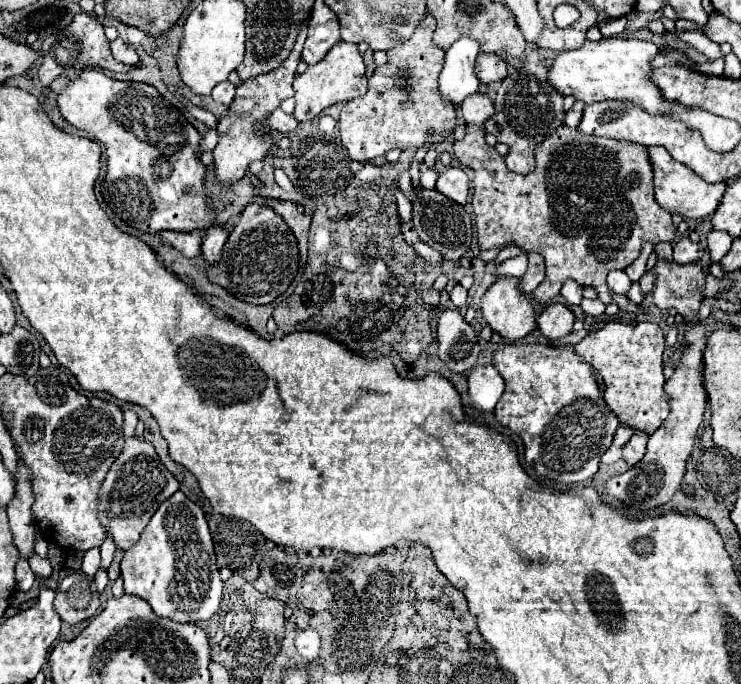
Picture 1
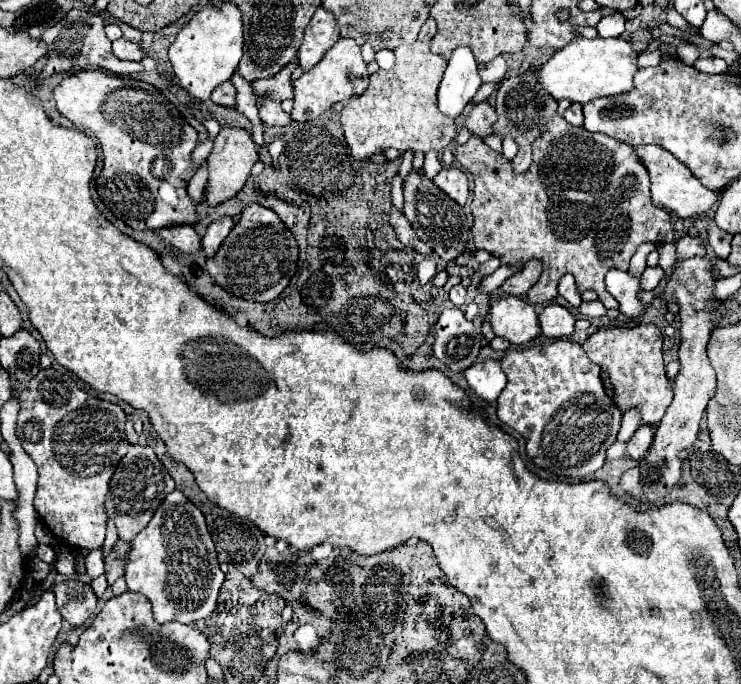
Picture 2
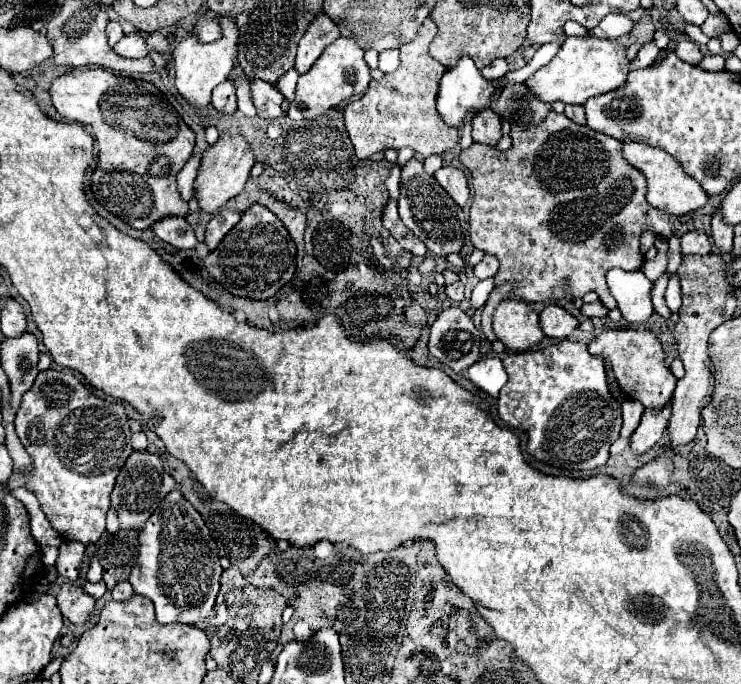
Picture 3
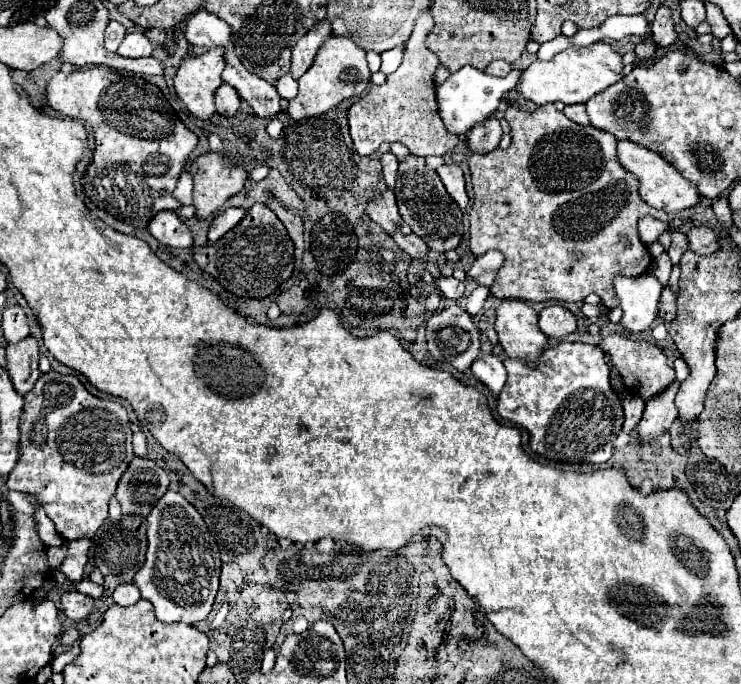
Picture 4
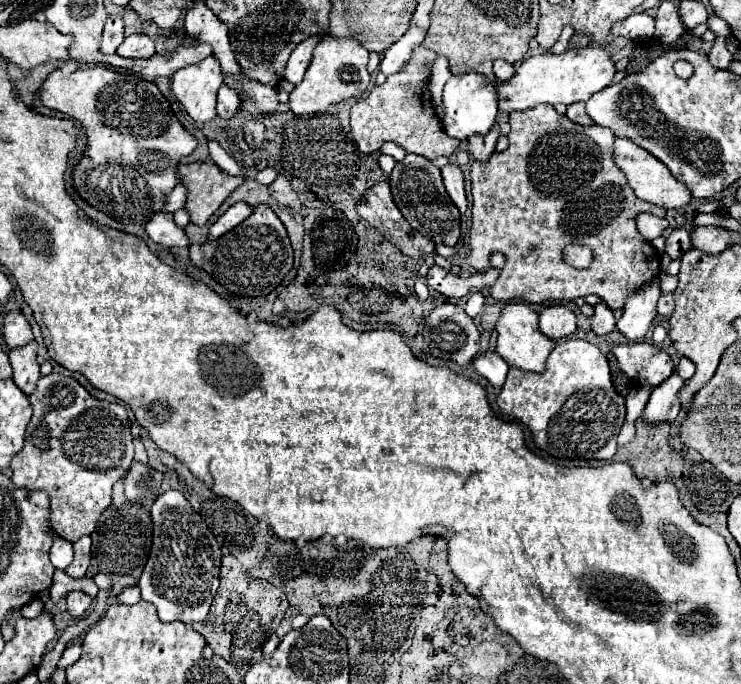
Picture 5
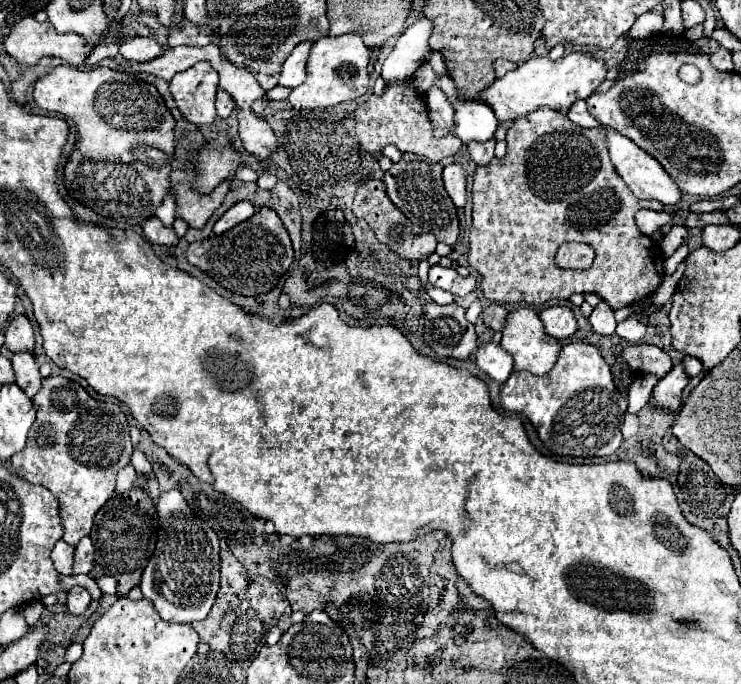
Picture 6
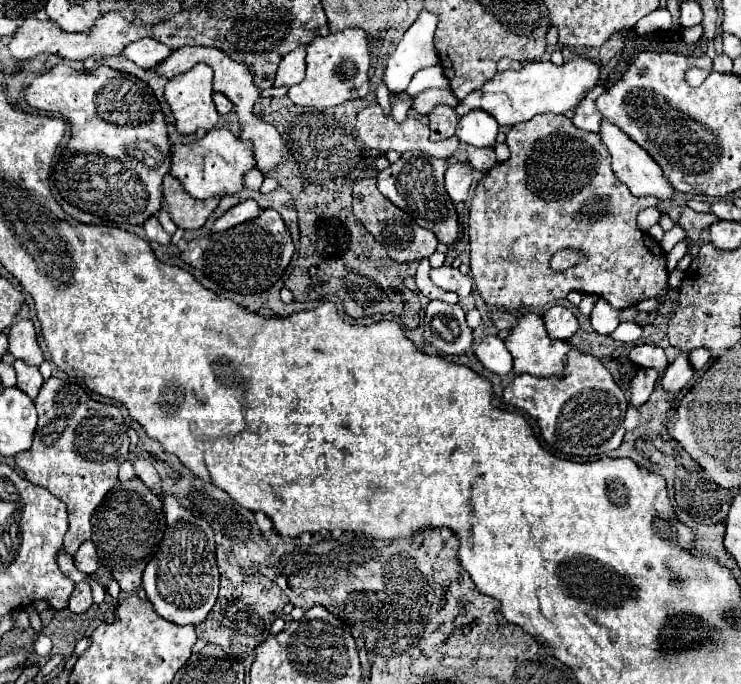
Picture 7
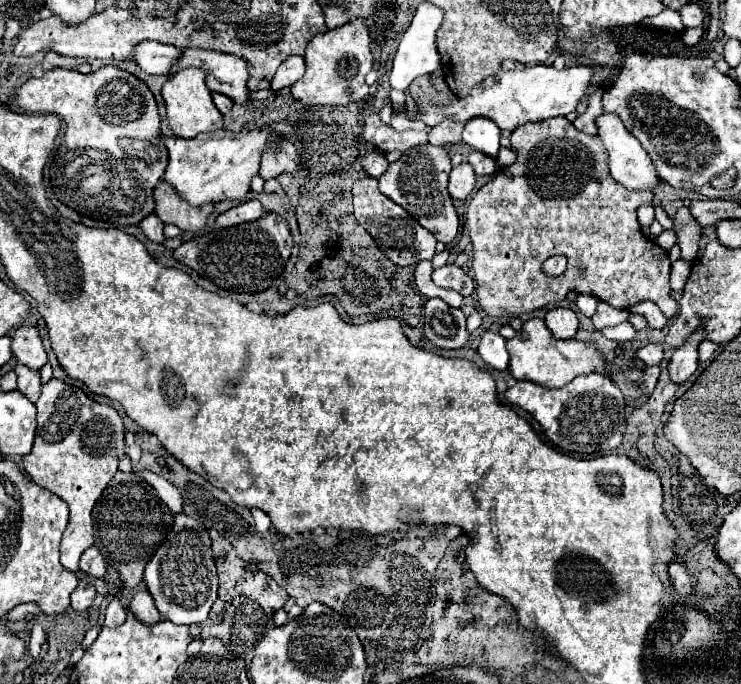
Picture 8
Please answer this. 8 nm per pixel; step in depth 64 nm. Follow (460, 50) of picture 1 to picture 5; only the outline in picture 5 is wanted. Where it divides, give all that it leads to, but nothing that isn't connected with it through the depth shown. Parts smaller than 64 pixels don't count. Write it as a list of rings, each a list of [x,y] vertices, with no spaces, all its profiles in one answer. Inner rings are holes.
[[[466,72],[460,76],[452,76],[442,94],[442,118],[444,118],[444,130],[448,136],[454,136],[458,140],[470,138],[472,134],[484,134],[492,128],[496,114],[498,114],[498,88],[500,82],[488,80],[478,72]]]

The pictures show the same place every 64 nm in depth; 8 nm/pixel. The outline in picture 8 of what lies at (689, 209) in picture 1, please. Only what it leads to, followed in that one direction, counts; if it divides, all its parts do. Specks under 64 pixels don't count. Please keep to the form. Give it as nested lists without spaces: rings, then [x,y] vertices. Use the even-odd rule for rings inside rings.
[[[602,114],[598,120],[598,136],[604,144],[604,148],[608,150],[608,158],[610,158],[610,174],[616,182],[620,182],[622,186],[626,186],[628,190],[650,190],[654,192],[660,186],[660,178],[658,172],[650,160],[650,156],[646,154],[646,150],[640,146],[640,142],[624,128],[624,124],[620,122],[620,118],[616,114]]]

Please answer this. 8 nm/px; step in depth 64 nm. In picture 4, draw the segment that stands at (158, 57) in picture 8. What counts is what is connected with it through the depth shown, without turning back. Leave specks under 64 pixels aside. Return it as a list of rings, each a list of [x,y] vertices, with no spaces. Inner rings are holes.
[[[132,32],[132,34],[126,34],[126,38],[118,46],[118,54],[124,58],[142,58],[152,54],[152,46],[142,32]]]

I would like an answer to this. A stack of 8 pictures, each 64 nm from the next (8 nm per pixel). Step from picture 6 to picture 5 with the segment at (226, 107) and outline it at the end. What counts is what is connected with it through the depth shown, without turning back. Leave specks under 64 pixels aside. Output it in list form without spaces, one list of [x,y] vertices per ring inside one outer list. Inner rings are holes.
[[[226,84],[218,90],[218,116],[220,118],[232,118],[236,110],[240,108],[240,96],[234,92],[234,88],[228,88]]]

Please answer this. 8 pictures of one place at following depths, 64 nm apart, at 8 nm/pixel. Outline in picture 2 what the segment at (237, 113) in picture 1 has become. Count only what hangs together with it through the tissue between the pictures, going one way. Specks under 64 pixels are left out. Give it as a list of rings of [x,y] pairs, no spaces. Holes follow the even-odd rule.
[[[298,56],[292,58],[290,64],[286,64],[280,72],[276,72],[276,76],[272,78],[264,78],[264,80],[254,80],[252,82],[252,92],[256,96],[256,104],[260,106],[264,98],[272,98],[276,102],[282,102],[286,98],[292,98],[292,70],[298,66]],[[222,126],[222,130],[218,132],[216,140],[214,140],[214,148],[208,156],[208,166],[210,166],[210,176],[208,176],[208,184],[206,184],[206,198],[208,204],[220,204],[232,196],[238,194],[238,190],[244,186],[250,168],[254,166],[254,162],[258,162],[258,144],[252,142],[252,134],[244,128],[230,128],[230,126]]]

